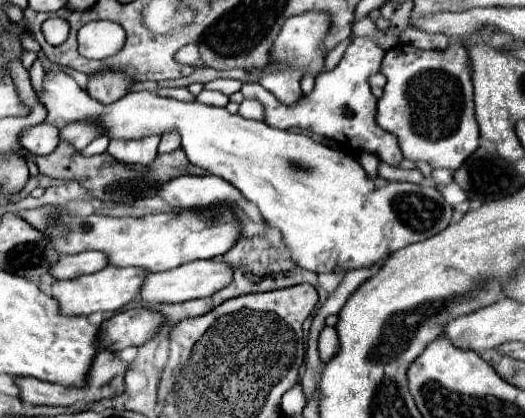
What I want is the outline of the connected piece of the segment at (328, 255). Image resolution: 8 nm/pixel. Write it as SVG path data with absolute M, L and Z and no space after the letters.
M61 69L45 73L43 89L41 93L37 93L37 99L47 109L45 123L67 125L91 119L101 129L101 135L107 135L109 139L143 139L149 135L163 135L177 131L181 135L181 147L187 153L189 161L197 167L207 169L211 175L219 175L231 185L235 185L245 195L245 199L257 205L267 225L275 227L281 233L281 239L291 251L293 261L299 267L315 273L373 267L387 255L411 243L425 241L443 231L451 223L453 209L443 199L437 187L369 177L365 169L351 155L343 151L321 145L305 135L269 127L263 121L231 115L225 107L211 107L199 101L189 103L177 101L171 97L159 97L157 93L151 91L133 91L117 99L115 103L105 105L93 99L85 89L77 85L73 77L69 77Z

